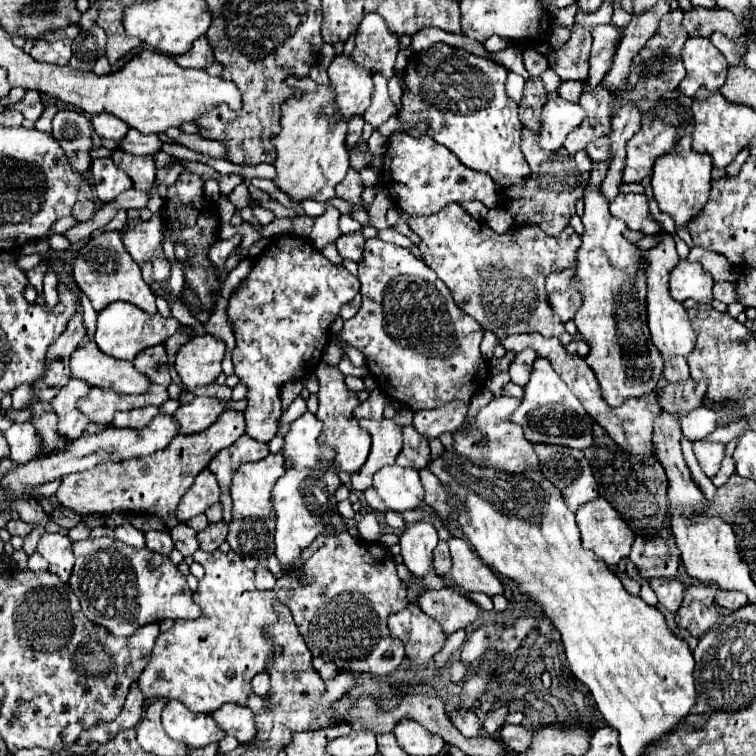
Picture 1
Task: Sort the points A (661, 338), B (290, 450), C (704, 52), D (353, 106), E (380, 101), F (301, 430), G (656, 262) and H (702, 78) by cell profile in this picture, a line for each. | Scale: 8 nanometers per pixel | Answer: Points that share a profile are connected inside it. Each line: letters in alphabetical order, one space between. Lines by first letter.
A G
B F
C H
D
E

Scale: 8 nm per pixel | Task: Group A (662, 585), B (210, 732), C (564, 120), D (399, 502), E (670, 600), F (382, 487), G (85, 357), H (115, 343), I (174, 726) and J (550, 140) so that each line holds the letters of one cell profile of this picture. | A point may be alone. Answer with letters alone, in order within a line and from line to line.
A E
B I
C J
D F
G
H

